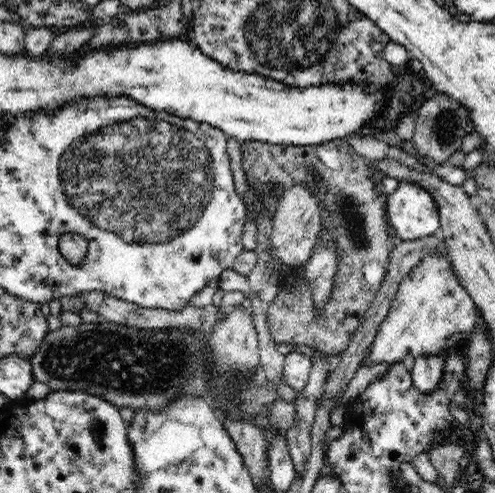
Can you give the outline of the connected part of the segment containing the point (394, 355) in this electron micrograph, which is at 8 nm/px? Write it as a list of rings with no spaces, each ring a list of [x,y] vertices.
[[[428,252],[400,284],[361,366],[390,362],[405,363],[411,368],[416,358],[441,353],[446,340],[455,332],[473,331],[479,318],[473,298],[458,280],[447,252]]]

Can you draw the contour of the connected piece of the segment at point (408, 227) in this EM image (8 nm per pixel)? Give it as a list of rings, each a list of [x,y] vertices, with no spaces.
[[[403,179],[385,201],[387,220],[397,241],[412,241],[439,233],[439,210],[433,195],[417,182]]]

